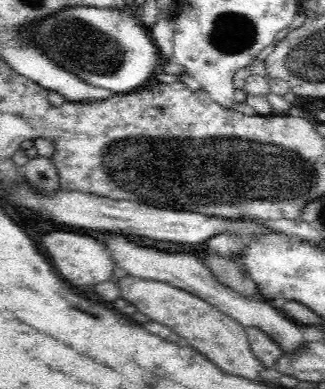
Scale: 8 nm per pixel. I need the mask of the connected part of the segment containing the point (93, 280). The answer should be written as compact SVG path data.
M52 231L48 235L44 235L40 239L40 243L44 245L46 253L52 259L52 265L56 267L56 271L72 285L98 285L102 281L108 281L112 275L112 259L106 253L104 245L88 235L78 235L78 233L70 233L70 231Z

